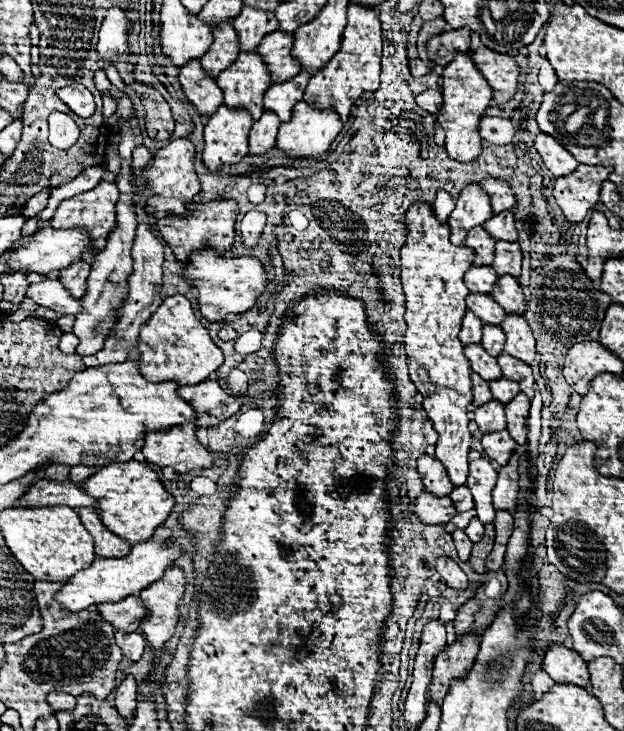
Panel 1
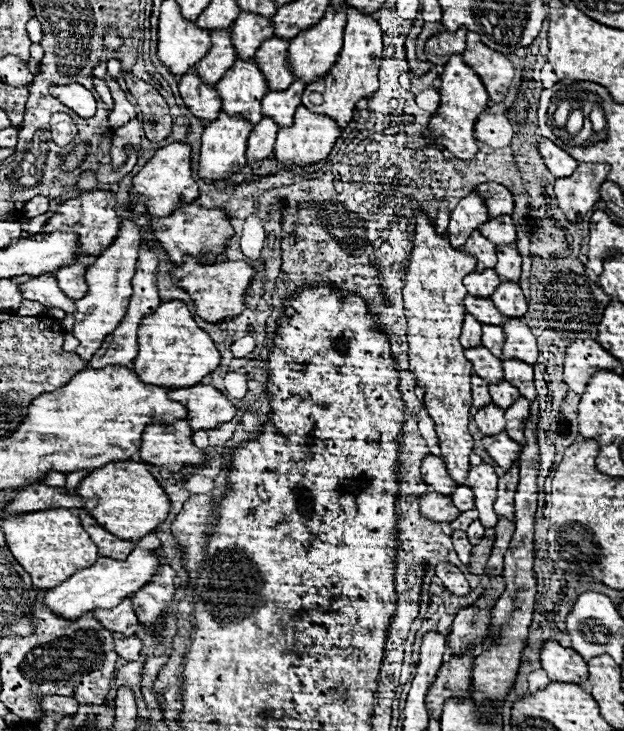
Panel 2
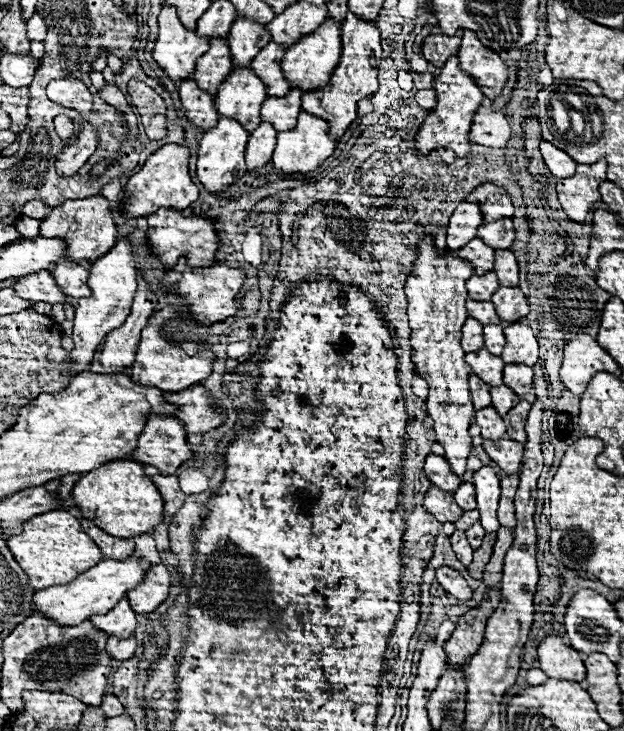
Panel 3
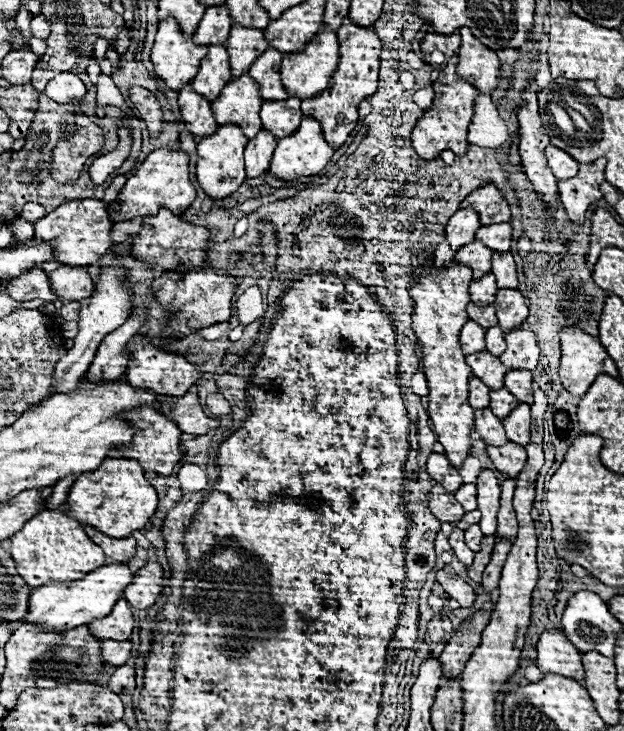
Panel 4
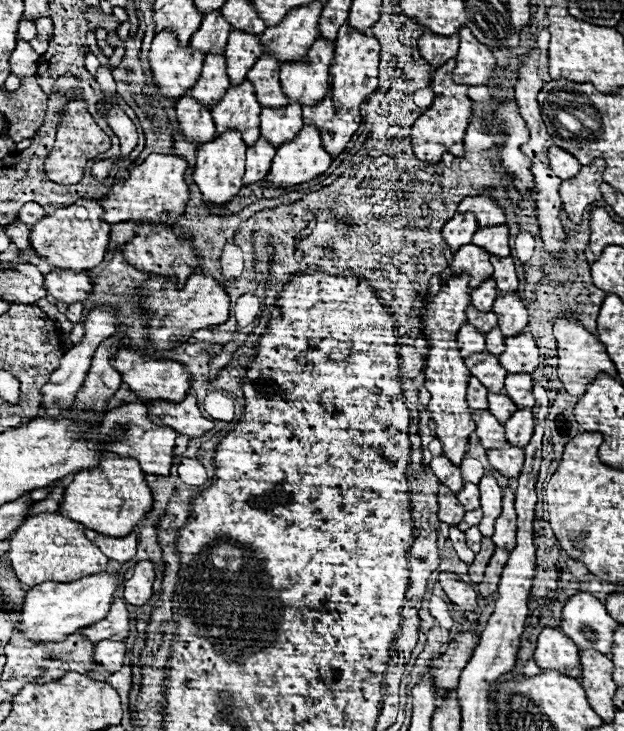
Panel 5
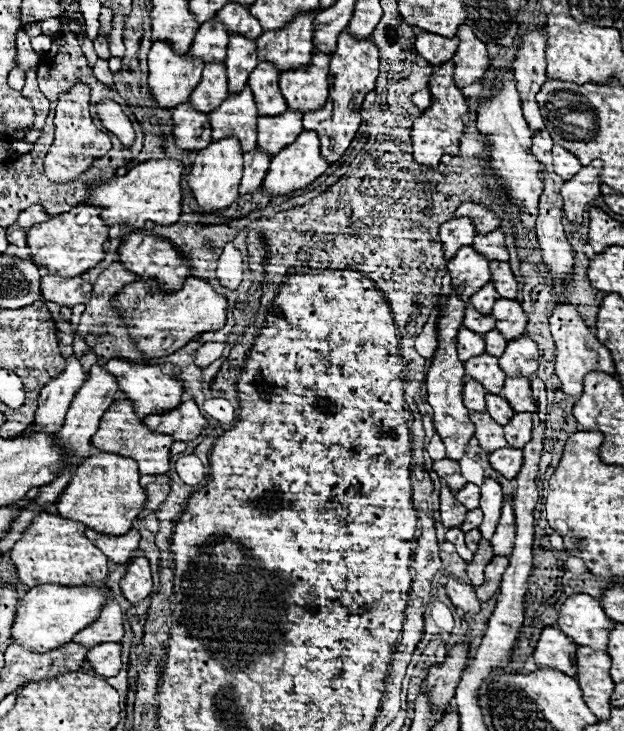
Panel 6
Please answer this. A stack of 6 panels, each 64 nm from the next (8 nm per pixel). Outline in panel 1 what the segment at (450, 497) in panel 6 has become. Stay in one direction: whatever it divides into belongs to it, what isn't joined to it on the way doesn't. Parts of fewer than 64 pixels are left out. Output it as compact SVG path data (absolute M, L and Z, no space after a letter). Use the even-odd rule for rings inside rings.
M422 492L416 498L416 516L424 524L446 524L456 516L456 508L448 496L438 498L438 496L428 496L428 492Z

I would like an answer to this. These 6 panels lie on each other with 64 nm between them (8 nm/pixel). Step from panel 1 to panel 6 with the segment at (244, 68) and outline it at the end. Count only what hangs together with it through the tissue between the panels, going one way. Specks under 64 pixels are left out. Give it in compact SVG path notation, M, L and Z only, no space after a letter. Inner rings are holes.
M248 86L240 94L228 96L208 116L212 126L212 140L220 140L220 136L236 136L240 140L244 154L256 148L258 112Z

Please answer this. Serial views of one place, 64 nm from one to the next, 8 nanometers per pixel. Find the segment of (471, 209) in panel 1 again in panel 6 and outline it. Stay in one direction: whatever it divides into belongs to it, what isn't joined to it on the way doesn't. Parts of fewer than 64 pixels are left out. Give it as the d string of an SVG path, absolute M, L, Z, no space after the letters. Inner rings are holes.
M452 218L440 226L440 240L444 246L444 256L450 260L464 244L472 244L476 236L476 230L472 226L472 220L468 218Z

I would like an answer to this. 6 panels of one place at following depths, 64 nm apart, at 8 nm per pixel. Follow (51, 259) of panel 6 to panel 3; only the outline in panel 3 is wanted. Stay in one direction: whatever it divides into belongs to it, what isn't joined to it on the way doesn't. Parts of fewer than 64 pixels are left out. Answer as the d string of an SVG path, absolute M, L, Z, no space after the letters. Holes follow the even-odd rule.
M90 196L82 200L66 200L64 204L56 206L42 220L40 236L64 236L64 240L68 240L66 260L78 262L78 260L98 260L100 256L104 256L116 244L118 230L108 200L104 196Z

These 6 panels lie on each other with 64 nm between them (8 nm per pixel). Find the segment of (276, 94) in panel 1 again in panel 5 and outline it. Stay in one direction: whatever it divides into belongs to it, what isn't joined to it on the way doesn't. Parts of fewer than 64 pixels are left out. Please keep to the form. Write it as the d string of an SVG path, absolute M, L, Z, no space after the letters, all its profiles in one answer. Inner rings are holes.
M288 104L278 110L264 108L260 114L260 136L268 140L274 148L292 140L292 136L296 136L302 126L304 124L300 104Z

